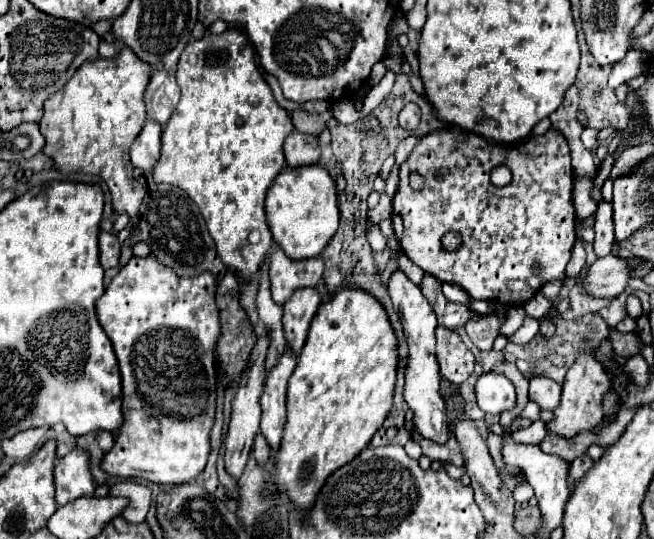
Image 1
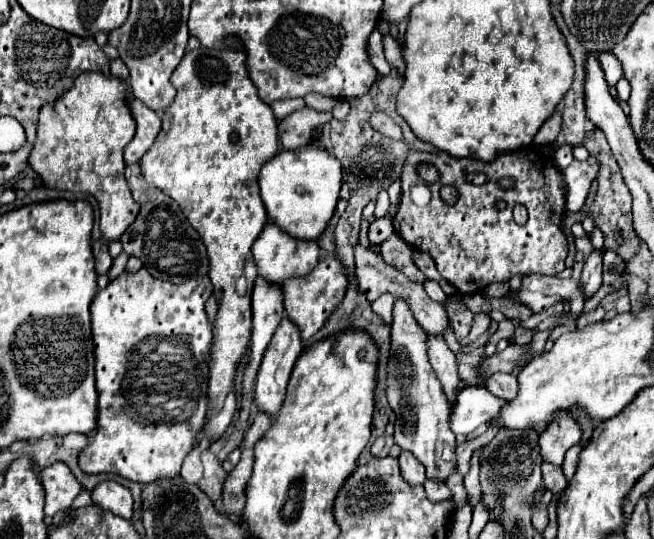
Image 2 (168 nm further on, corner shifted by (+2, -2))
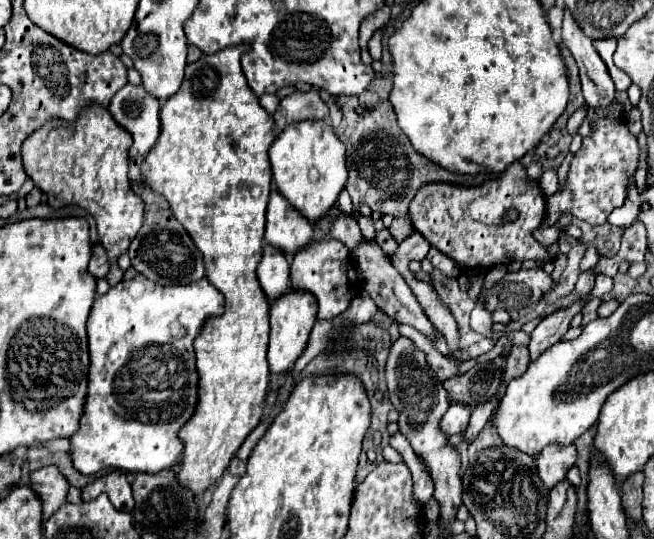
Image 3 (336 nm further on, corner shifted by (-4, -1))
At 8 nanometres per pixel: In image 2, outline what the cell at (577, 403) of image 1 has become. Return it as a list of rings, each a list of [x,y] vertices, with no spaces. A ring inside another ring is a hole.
[[[565,411],[563,415],[555,415],[555,419],[551,421],[551,427],[547,427],[547,431],[543,431],[543,435],[539,437],[543,461],[561,465],[567,449],[579,443],[581,435],[583,431],[575,415],[567,415]]]

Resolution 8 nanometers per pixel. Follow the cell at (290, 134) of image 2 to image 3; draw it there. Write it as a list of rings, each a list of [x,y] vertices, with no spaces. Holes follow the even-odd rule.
[[[298,90],[281,98],[281,102],[273,114],[273,122],[275,122],[275,130],[281,132],[293,122],[299,122],[305,118],[313,118],[313,120],[325,118],[328,113],[327,105],[315,90]]]

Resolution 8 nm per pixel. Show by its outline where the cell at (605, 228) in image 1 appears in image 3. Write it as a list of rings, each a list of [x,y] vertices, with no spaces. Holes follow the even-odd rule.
[[[577,300],[573,306],[569,306],[567,310],[555,312],[551,316],[547,316],[545,320],[541,320],[541,324],[531,332],[531,340],[529,340],[529,352],[531,352],[531,362],[535,362],[537,356],[541,356],[545,350],[549,350],[553,344],[561,342],[561,338],[565,336],[565,332],[569,330],[569,322],[571,318],[583,310],[581,300]]]

